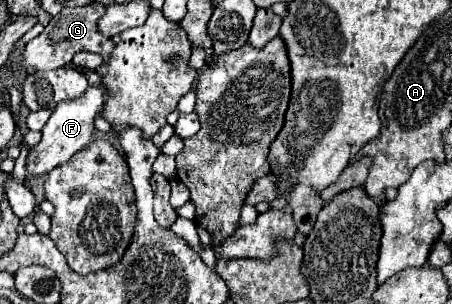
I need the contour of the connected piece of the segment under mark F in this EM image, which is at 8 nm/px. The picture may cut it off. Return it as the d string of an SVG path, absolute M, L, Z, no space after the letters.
M102 83L100 87L90 85L84 95L56 105L52 117L48 119L48 123L42 129L42 141L36 147L32 147L32 151L28 155L28 173L32 173L32 175L48 173L58 165L64 165L74 153L84 149L92 141L92 133L96 131L94 119L100 115L106 99L108 99L108 89Z

